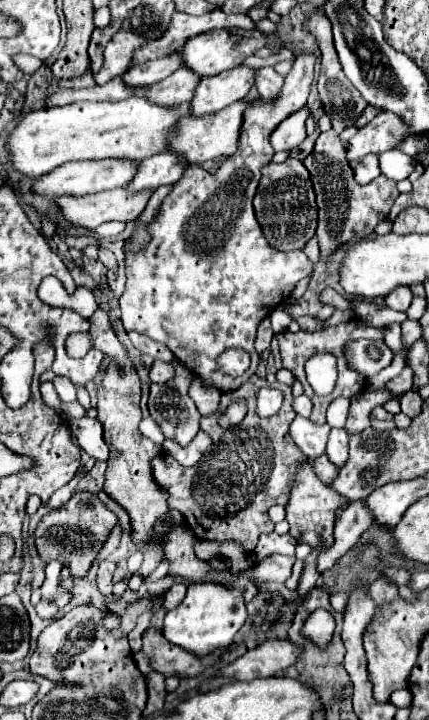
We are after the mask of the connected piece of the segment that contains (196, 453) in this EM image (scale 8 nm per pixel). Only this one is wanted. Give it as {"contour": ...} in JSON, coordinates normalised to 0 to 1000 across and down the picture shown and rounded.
{"contour":[[[466,599],[438,618],[420,618],[420,615],[406,615],[401,610],[387,610],[378,621],[382,621],[382,626],[387,626],[392,632],[401,632],[420,646],[443,649],[443,646],[452,646],[452,643],[471,635],[471,629],[490,621],[490,607],[485,607],[476,599]]]}

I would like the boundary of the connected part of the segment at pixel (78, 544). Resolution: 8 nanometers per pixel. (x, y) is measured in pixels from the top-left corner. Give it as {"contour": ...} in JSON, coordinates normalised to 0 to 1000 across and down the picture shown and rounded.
{"contour":[[[182,685],[159,699],[149,699],[140,707],[112,713],[93,724],[93,729],[84,735],[89,768],[103,782],[135,776],[145,785],[163,785],[168,799],[196,799],[210,790],[219,774],[238,763],[238,757],[266,729],[270,729],[266,713],[256,713],[247,707],[247,701],[233,699],[228,690],[205,688],[205,685]]]}

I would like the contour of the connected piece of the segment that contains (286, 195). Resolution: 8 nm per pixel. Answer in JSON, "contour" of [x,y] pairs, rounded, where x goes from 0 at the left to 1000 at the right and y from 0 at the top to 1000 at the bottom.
{"contour":[[[671,218],[662,226],[629,226],[611,232],[611,249],[592,271],[597,304],[625,338],[648,349],[704,346],[737,324],[741,288],[723,251],[723,240],[699,221]]]}

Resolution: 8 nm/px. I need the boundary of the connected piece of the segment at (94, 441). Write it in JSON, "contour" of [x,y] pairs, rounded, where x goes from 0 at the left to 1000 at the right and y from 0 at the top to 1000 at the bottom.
{"contour":[[[191,579],[168,585],[163,590],[168,604],[177,607],[182,618],[224,640],[247,640],[252,638],[252,621],[242,618],[238,610],[238,590],[228,590],[224,582]]]}

